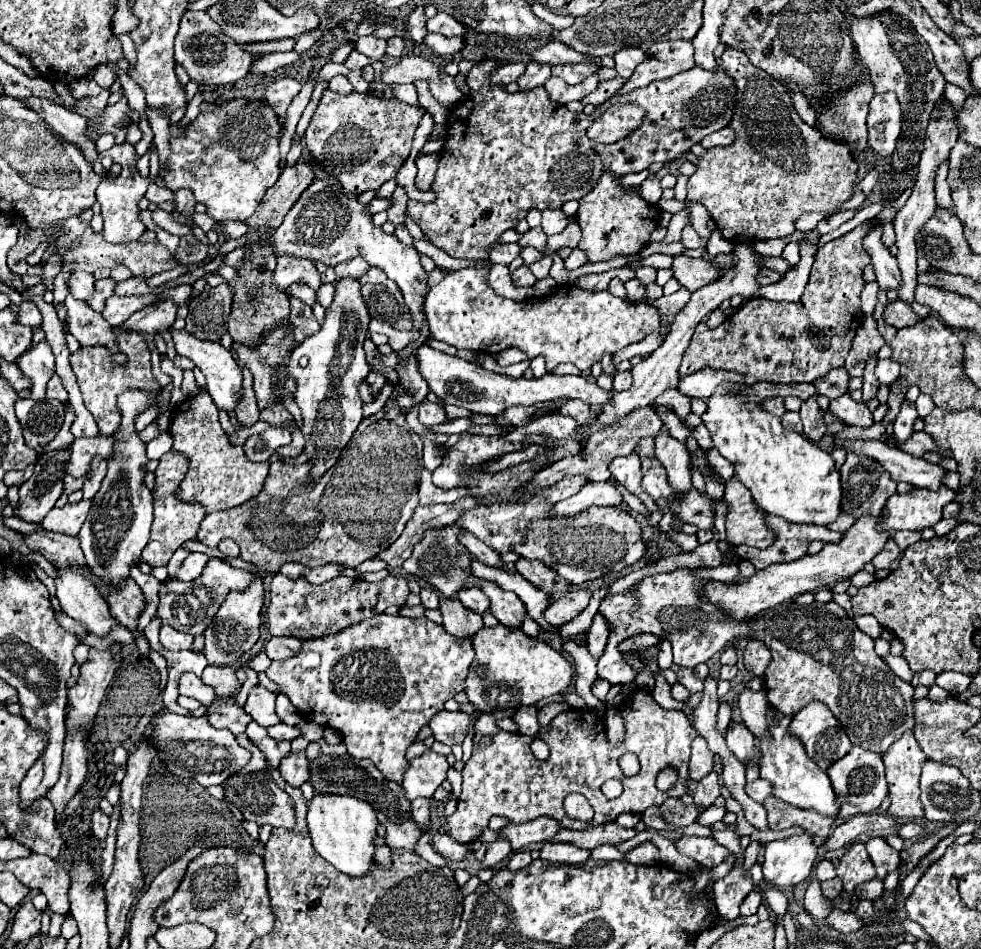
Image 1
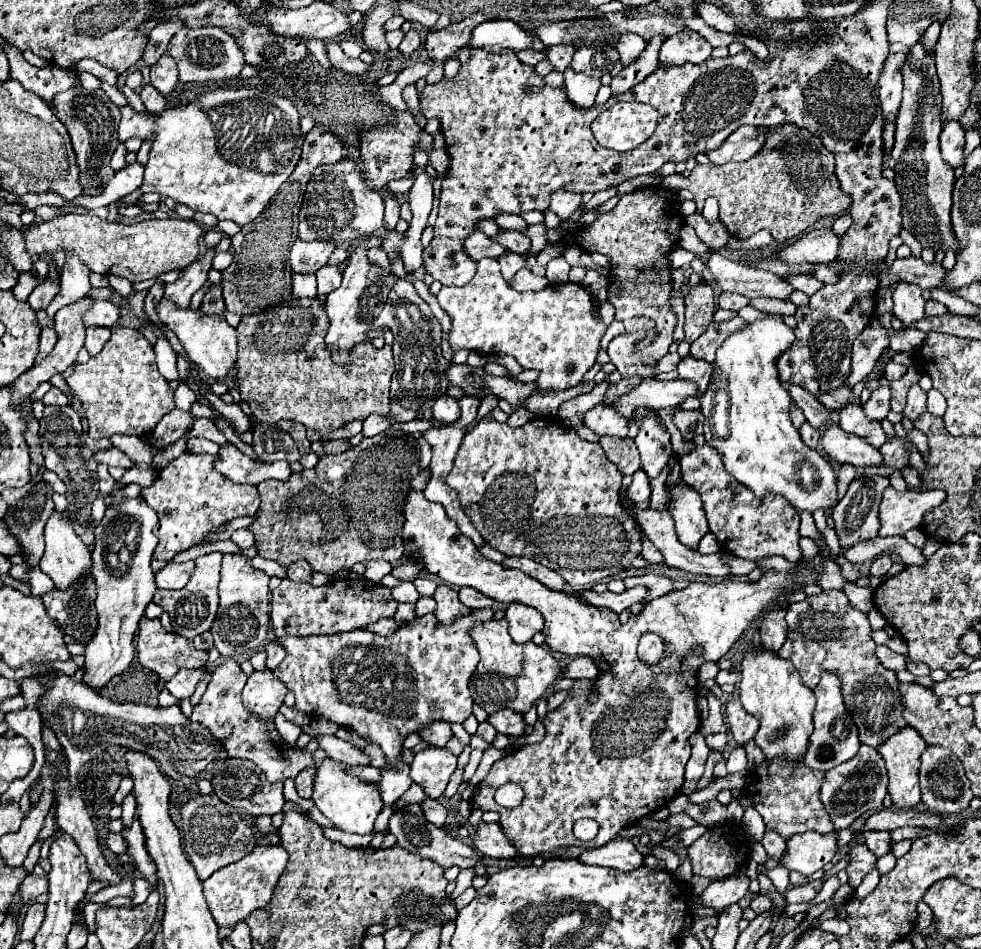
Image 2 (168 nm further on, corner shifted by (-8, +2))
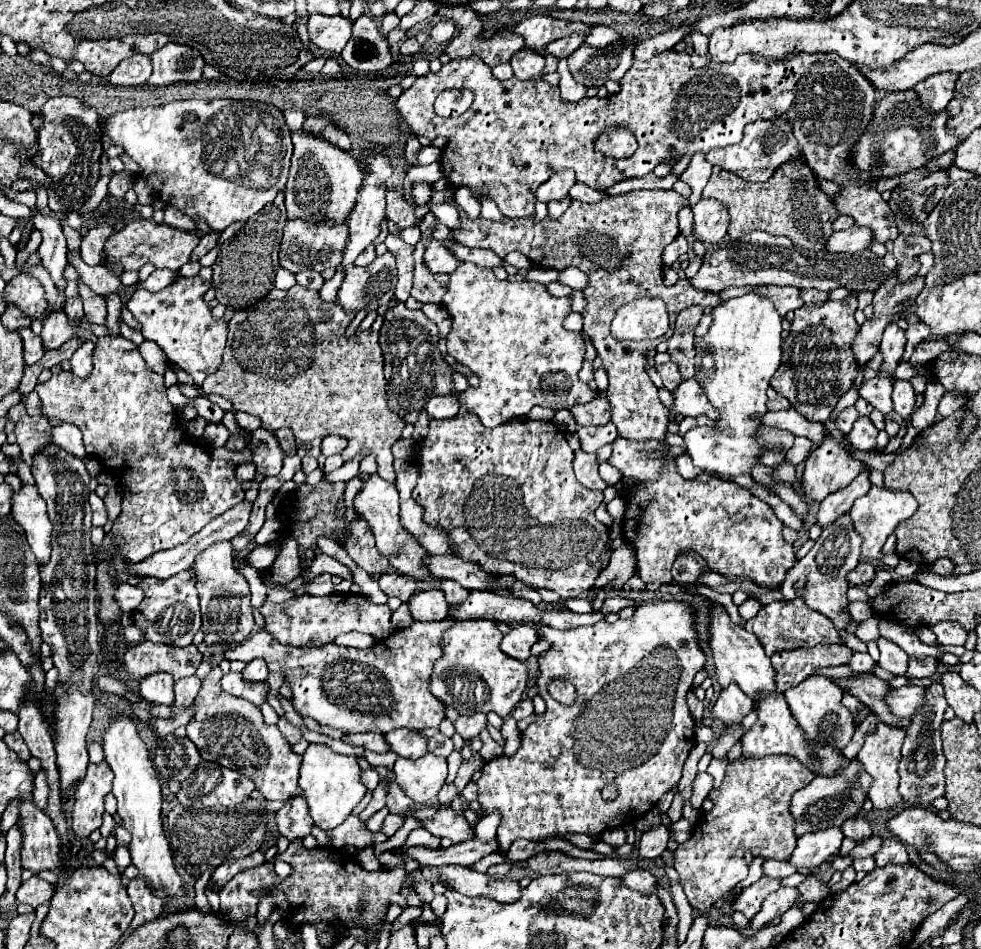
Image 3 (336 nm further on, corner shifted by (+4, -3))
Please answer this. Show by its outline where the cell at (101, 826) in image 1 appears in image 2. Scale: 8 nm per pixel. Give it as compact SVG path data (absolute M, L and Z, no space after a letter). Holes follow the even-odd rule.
M109 834L107 846L109 846L109 850L111 850L113 854L123 854L123 852L127 852L127 842L125 842L125 838L123 838L121 834Z

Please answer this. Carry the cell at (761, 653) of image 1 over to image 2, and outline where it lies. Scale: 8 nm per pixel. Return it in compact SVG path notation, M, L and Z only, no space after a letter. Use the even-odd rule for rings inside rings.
M775 608L775 610L765 612L763 618L761 618L761 626L759 626L761 644L767 650L777 652L779 646L783 646L783 642L787 638L789 628L787 628L787 622L785 622L785 614L787 614L787 608Z

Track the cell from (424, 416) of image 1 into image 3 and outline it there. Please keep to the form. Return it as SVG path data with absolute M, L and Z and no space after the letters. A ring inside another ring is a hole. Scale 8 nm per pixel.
M437 395L435 399L429 399L425 411L431 419L453 419L459 413L459 403L451 397Z

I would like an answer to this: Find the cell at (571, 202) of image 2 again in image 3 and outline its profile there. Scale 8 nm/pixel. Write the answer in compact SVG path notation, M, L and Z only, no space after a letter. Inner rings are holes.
M559 171L537 189L537 201L563 201L569 197L569 189L575 185L573 171Z

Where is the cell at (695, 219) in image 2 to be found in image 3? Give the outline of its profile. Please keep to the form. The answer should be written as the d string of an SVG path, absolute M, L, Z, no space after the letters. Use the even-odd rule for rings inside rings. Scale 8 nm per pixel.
M701 199L693 215L693 237L709 247L719 245L727 233L727 209L717 199Z

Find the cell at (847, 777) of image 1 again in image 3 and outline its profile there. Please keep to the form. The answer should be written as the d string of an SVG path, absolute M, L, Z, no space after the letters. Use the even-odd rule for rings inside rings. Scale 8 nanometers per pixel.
M859 759L849 761L843 769L837 769L835 775L817 775L807 787L797 791L791 801L791 813L797 819L795 833L811 833L821 831L829 827L841 827L847 819L855 817L867 799L867 791L871 789L871 775L865 771L865 767L859 763Z

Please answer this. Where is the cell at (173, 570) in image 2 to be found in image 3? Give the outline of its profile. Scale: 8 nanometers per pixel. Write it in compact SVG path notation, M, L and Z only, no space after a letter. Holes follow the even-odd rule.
M121 583L119 591L115 593L115 599L119 599L119 605L123 607L123 611L133 611L143 601L143 595L145 595L145 591L141 587Z

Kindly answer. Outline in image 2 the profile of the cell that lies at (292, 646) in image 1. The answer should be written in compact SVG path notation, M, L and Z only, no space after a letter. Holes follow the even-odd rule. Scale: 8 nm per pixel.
M269 642L265 650L267 650L267 662L265 662L265 666L269 670L275 670L281 664L281 660L285 658L285 650L277 642Z

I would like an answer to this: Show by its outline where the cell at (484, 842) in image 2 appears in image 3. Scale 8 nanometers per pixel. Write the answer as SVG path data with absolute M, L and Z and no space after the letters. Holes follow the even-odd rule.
M427 805L413 813L415 817L425 821L425 829L437 837L449 837L453 843L461 843L467 839L475 839L475 829L467 823L463 815L451 813L451 807L439 811L439 805Z

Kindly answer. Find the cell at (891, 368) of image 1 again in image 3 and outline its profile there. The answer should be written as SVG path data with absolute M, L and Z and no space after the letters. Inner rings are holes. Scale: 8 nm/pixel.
M875 375L873 379L867 379L861 385L859 395L863 399L867 399L881 413L889 413L889 411L893 411L891 391L893 391L893 381L887 375Z

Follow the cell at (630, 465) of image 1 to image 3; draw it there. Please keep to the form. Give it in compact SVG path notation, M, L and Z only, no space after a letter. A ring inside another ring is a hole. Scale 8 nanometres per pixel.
M617 495L613 501L607 503L607 511L609 511L609 515L611 515L615 521L623 521L625 509L627 509L627 499L621 497L621 495Z

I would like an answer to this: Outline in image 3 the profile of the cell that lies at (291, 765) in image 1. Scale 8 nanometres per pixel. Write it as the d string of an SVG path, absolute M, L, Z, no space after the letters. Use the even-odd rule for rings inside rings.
M289 797L283 807L273 815L275 829L291 839L303 839L311 833L313 819L307 815L307 803L303 797Z

